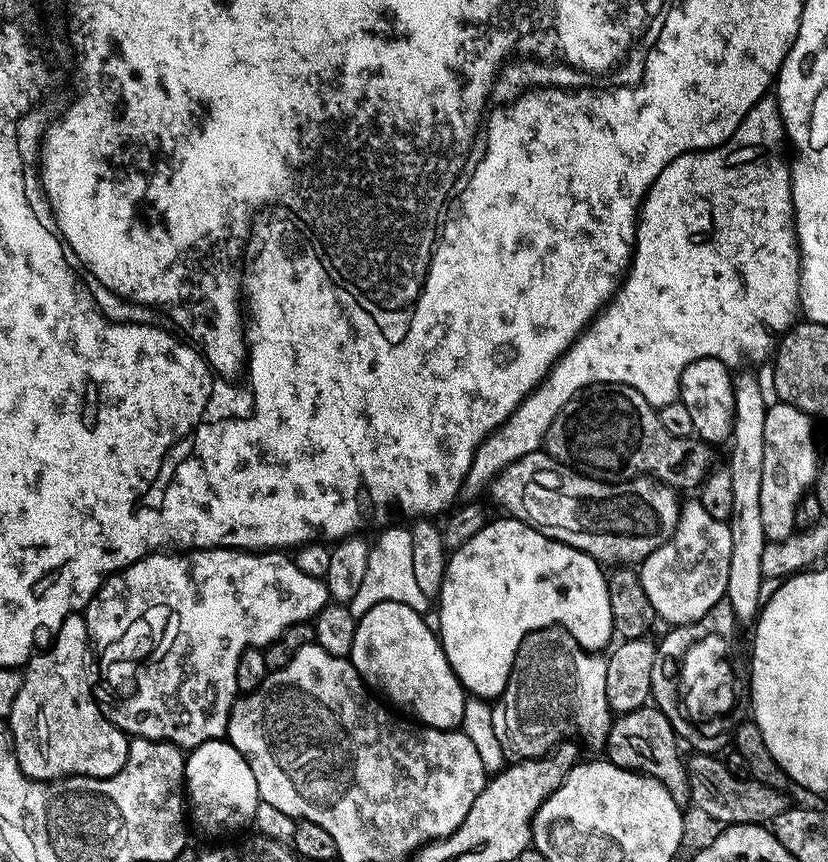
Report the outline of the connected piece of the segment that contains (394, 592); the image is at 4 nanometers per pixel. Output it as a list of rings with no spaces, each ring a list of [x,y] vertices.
[[[388,528],[376,541],[371,541],[366,562],[366,574],[362,577],[362,586],[358,586],[358,594],[354,594],[350,609],[357,618],[364,616],[366,610],[378,606],[378,602],[393,600],[410,606],[421,614],[427,613],[429,597],[418,590],[418,582],[412,577],[414,550],[412,549],[413,533],[404,528]]]

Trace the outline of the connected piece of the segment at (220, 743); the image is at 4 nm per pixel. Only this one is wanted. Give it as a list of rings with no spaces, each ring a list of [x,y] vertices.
[[[227,739],[207,740],[191,749],[184,762],[184,782],[191,823],[202,831],[224,838],[227,832],[236,832],[247,824],[249,827],[255,821],[256,808],[262,801],[254,770],[250,770],[244,755]]]

